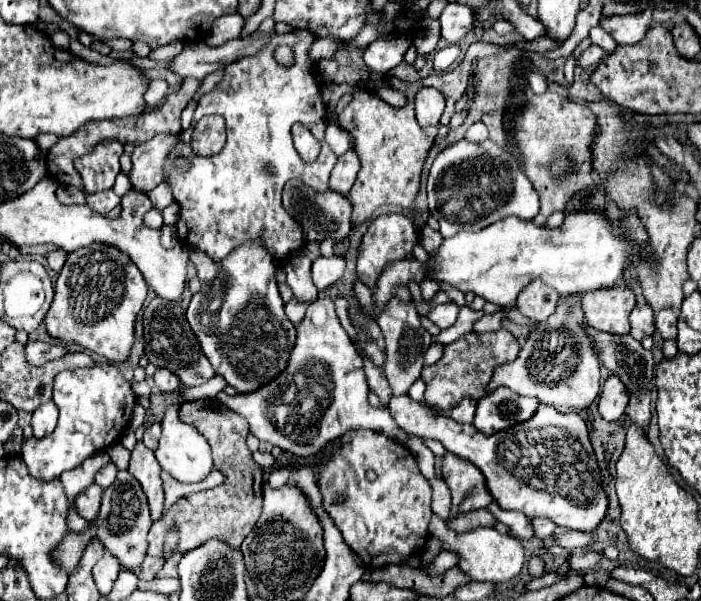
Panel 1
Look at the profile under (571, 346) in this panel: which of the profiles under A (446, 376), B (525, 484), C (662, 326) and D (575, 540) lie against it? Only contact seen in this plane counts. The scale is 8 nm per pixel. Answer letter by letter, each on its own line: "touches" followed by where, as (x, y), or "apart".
A: touches (503, 365)
B: touches (550, 405)
C: apart
D: apart

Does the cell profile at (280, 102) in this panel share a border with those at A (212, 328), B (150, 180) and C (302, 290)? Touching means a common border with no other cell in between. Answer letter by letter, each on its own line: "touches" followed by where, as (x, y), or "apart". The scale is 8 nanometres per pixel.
A: touches (234, 250)
B: touches (170, 154)
C: touches (290, 257)

